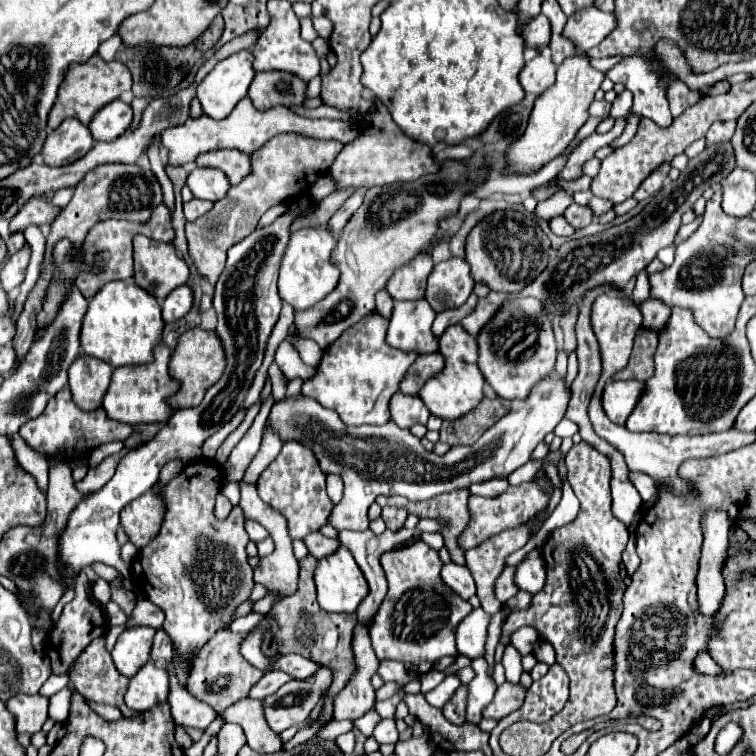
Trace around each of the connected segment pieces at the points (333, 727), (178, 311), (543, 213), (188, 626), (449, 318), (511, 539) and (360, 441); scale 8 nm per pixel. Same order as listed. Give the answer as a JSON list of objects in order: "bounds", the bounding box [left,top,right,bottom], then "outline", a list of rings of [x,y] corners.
[{"bounds":[317,720,353,740],"outline":[[[331,720],[329,724],[325,724],[325,726],[317,732],[317,738],[323,738],[323,740],[335,740],[339,734],[349,732],[351,728],[353,728],[351,722],[337,722],[337,720]]]},{"bounds":[161,284,193,322],"outline":[[[183,284],[179,288],[175,288],[161,304],[163,308],[163,320],[165,322],[177,322],[181,320],[193,306],[193,290]]]},{"bounds":[535,194,573,220],"outline":[[[559,194],[559,196],[551,196],[545,202],[539,202],[535,208],[535,216],[541,220],[551,220],[557,214],[563,214],[565,208],[573,202],[571,194]]]},{"bounds":[131,460,253,668],"outline":[[[195,460],[187,464],[171,482],[167,482],[159,496],[165,502],[165,516],[159,534],[137,554],[137,558],[131,562],[131,580],[133,584],[155,604],[165,612],[163,630],[173,640],[175,652],[179,660],[191,668],[193,658],[197,656],[197,650],[209,642],[211,636],[215,636],[219,630],[225,630],[233,622],[233,614],[237,606],[245,600],[249,600],[253,592],[253,568],[249,566],[249,556],[245,552],[245,546],[249,542],[243,512],[241,508],[233,508],[231,514],[225,520],[217,520],[213,516],[215,496],[221,490],[223,474],[219,470],[221,466],[215,460]]]},{"bounds":[433,292,477,336],"outline":[[[471,292],[469,300],[467,300],[461,308],[445,310],[445,312],[437,314],[437,318],[435,318],[435,322],[433,322],[433,334],[435,334],[435,336],[441,336],[441,334],[445,332],[445,328],[447,328],[447,326],[461,322],[465,316],[469,316],[469,312],[473,312],[473,308],[475,308],[475,306],[477,306],[477,294],[475,294],[475,292]]]},{"bounds":[465,524,529,614],"outline":[[[521,524],[513,530],[505,530],[493,540],[483,542],[465,552],[467,568],[477,584],[477,598],[481,600],[481,608],[487,614],[497,614],[501,610],[501,602],[495,598],[495,582],[505,570],[505,560],[515,550],[523,548],[529,540],[527,524]]]},{"bounds":[265,372,569,532],"outline":[[[553,372],[531,390],[521,410],[511,410],[475,444],[453,446],[445,456],[427,452],[419,438],[415,438],[409,430],[399,428],[395,422],[387,422],[383,426],[349,428],[341,422],[337,412],[323,408],[317,404],[317,400],[303,394],[275,402],[265,426],[275,430],[283,442],[301,440],[301,444],[313,450],[325,474],[337,474],[343,478],[345,496],[333,508],[329,524],[337,532],[345,528],[369,530],[367,510],[379,494],[399,494],[409,500],[429,500],[457,488],[469,488],[493,478],[507,478],[531,458],[535,446],[563,420],[567,402],[569,390],[565,388],[565,380]]]}]

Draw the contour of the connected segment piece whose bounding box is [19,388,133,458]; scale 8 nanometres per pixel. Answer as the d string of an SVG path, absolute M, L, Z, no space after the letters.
M63 388L63 390L57 392L57 396L47 404L45 412L43 412L39 418L33 418L33 420L29 420L27 424L23 424L23 426L19 428L19 436L21 436L25 442L29 442L35 450L39 450L41 454L45 454L45 456L55 454L59 448L67 448L67 456L65 456L65 458L71 458L71 456L77 456L77 454L81 454L81 452L93 450L95 446L99 446L99 444L103 444L103 442L125 440L125 438L131 434L131 430L133 430L133 426L111 420L102 407L93 410L93 412L83 412L83 410L79 410L79 408L73 404L73 398L71 398L69 388Z

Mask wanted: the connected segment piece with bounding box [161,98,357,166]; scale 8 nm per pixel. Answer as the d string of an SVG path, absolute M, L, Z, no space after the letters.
M243 98L237 108L225 118L225 120L213 120L211 116L201 114L199 118L189 118L185 124L177 128L169 128L169 132L161 134L163 146L167 148L167 164L169 166L185 166L193 164L195 158L201 152L209 150L223 150L223 148L237 148L245 154L253 154L265 140L271 140L273 136L285 134L285 132L297 132L299 136L313 136L317 140L341 140L343 144L351 142L357 138L357 126L353 122L343 122L343 120L329 120L329 118L305 118L293 114L289 108L271 108L271 110L257 110L253 108L253 102L249 98Z

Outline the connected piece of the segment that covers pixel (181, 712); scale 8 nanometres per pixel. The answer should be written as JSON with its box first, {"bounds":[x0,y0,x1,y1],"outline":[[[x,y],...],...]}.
{"bounds":[171,698,217,730],"outline":[[[177,698],[175,702],[171,702],[171,714],[179,726],[191,726],[201,730],[205,730],[217,716],[217,712],[209,704],[193,698]]]}

